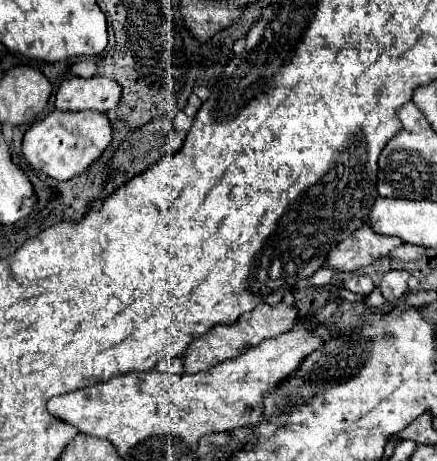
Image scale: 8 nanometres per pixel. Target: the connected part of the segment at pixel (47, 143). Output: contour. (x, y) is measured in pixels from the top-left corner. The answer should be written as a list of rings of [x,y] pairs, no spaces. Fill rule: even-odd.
[[[51,111],[45,119],[33,123],[23,137],[25,159],[41,173],[65,181],[81,175],[95,163],[113,141],[113,125],[101,111]]]

